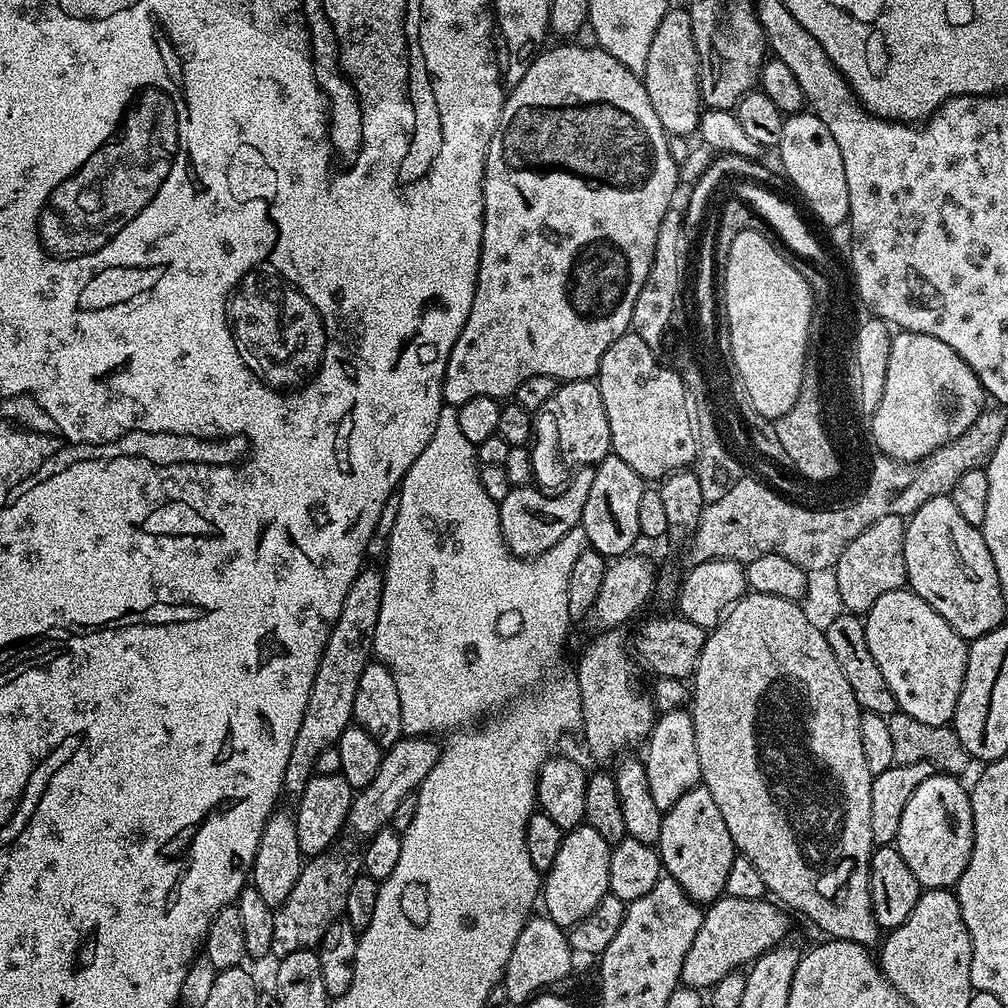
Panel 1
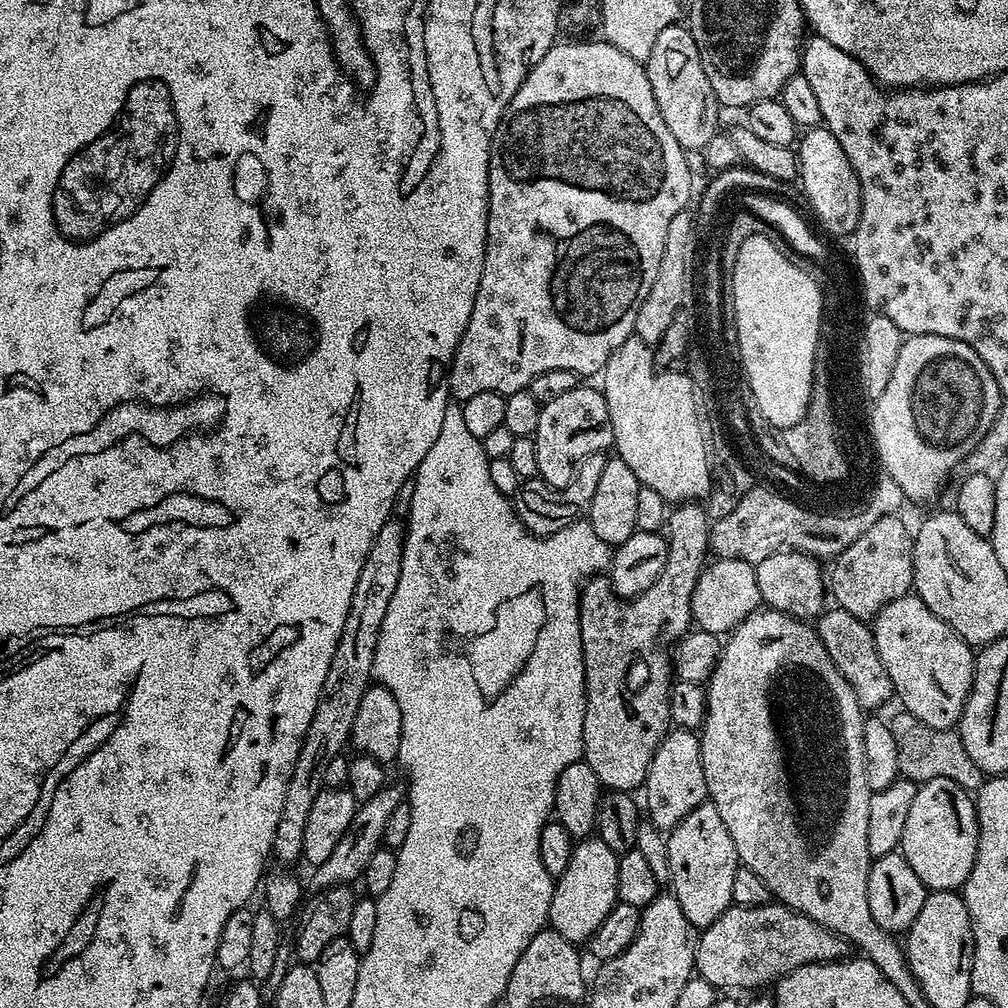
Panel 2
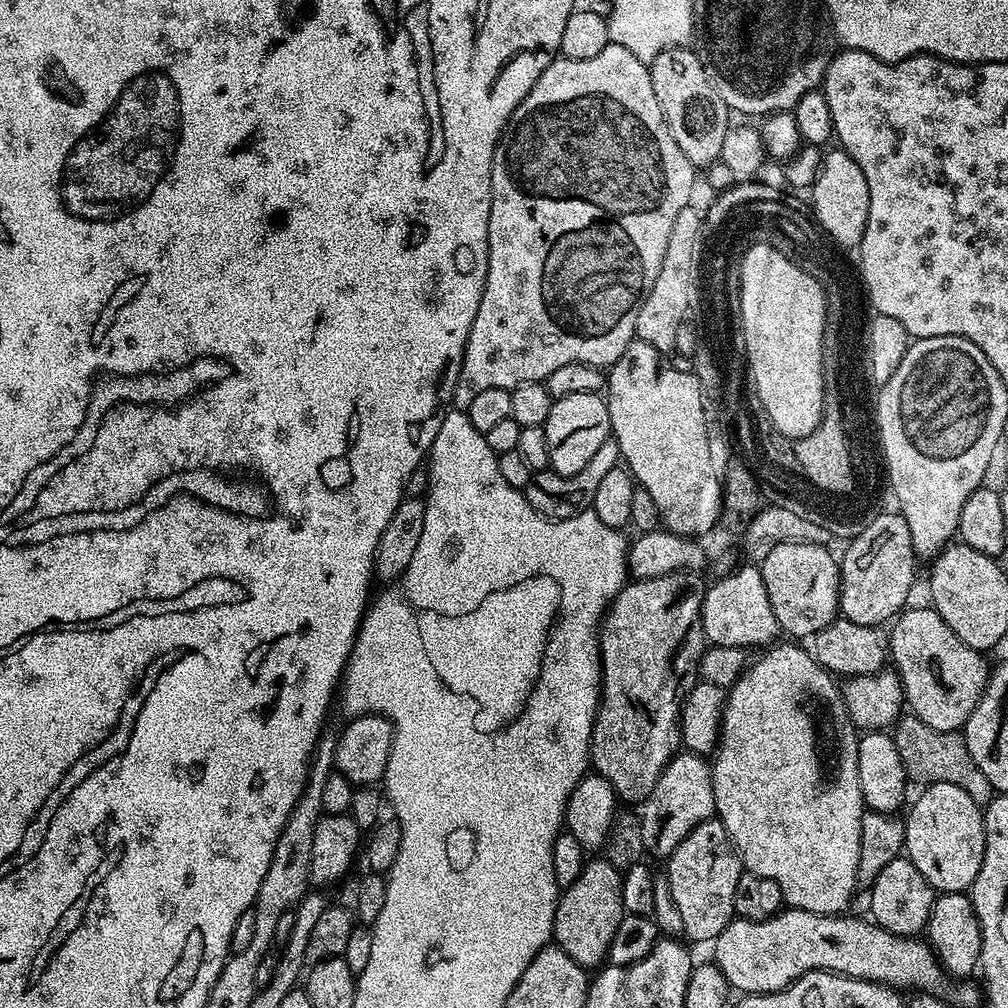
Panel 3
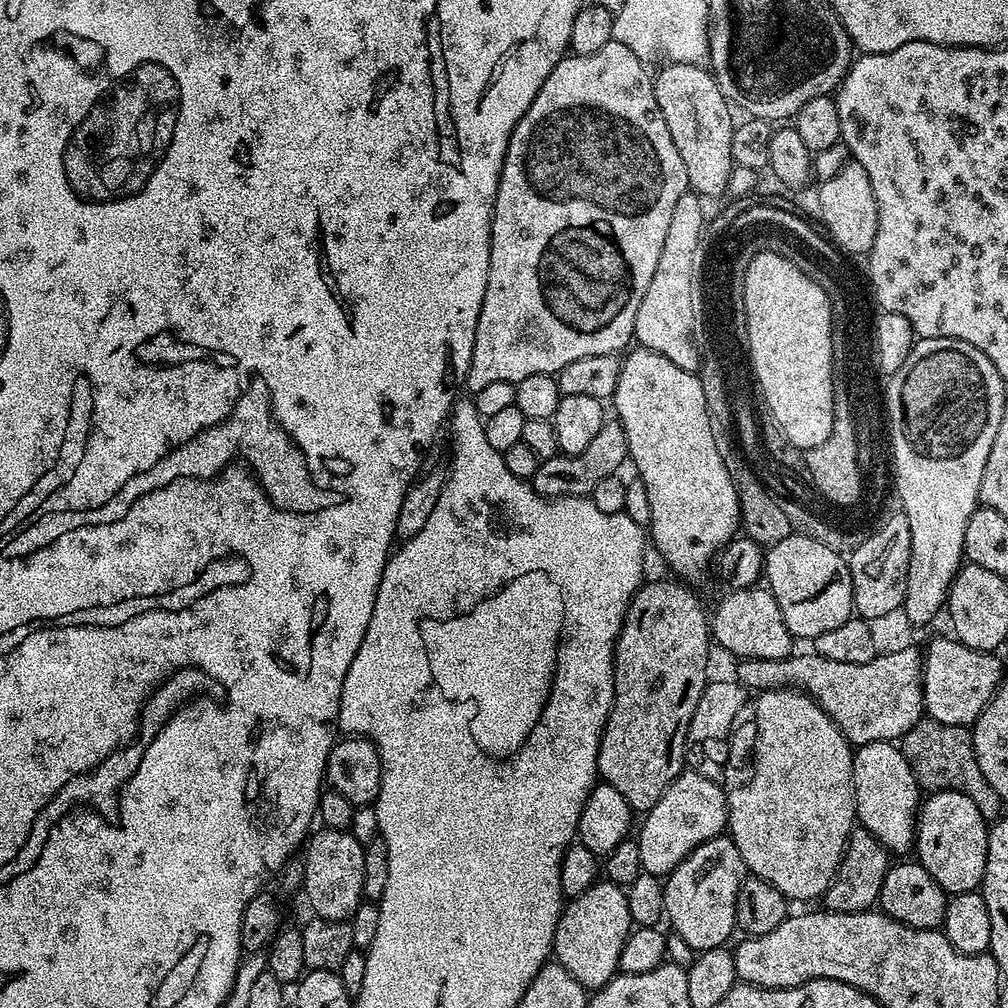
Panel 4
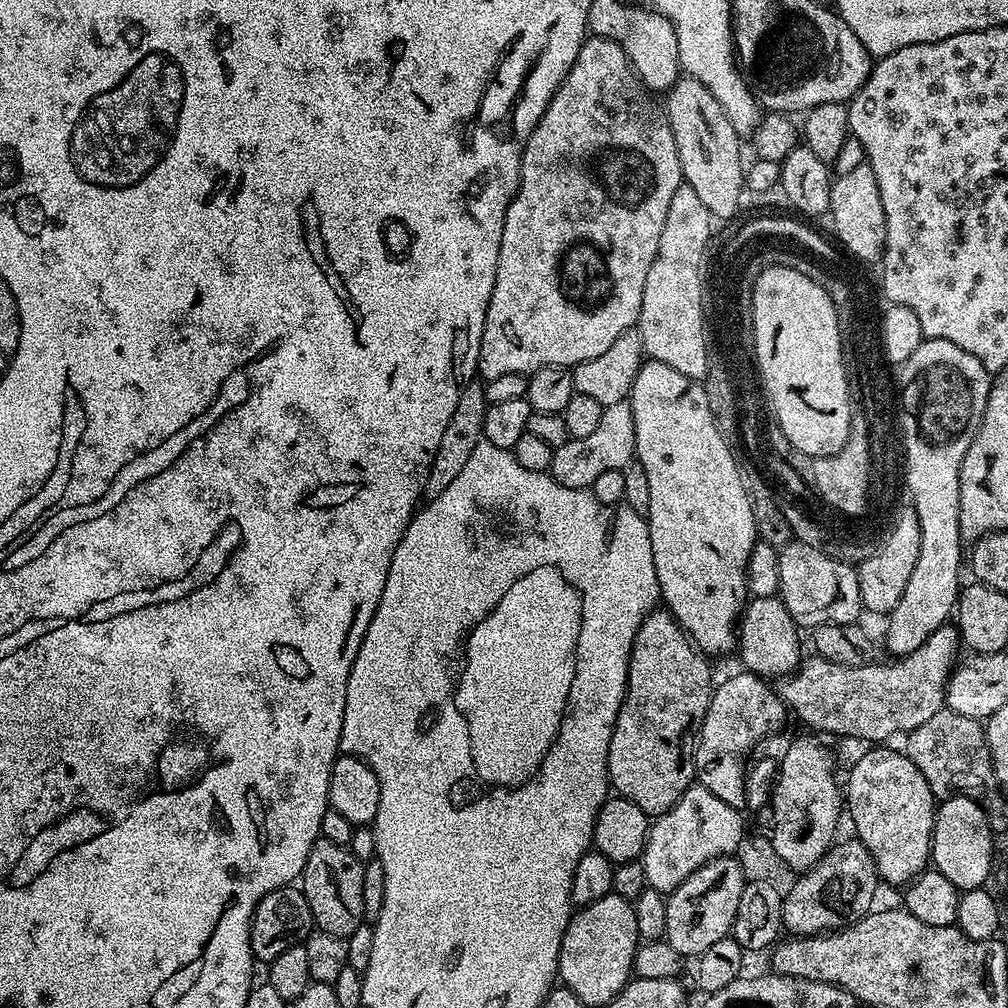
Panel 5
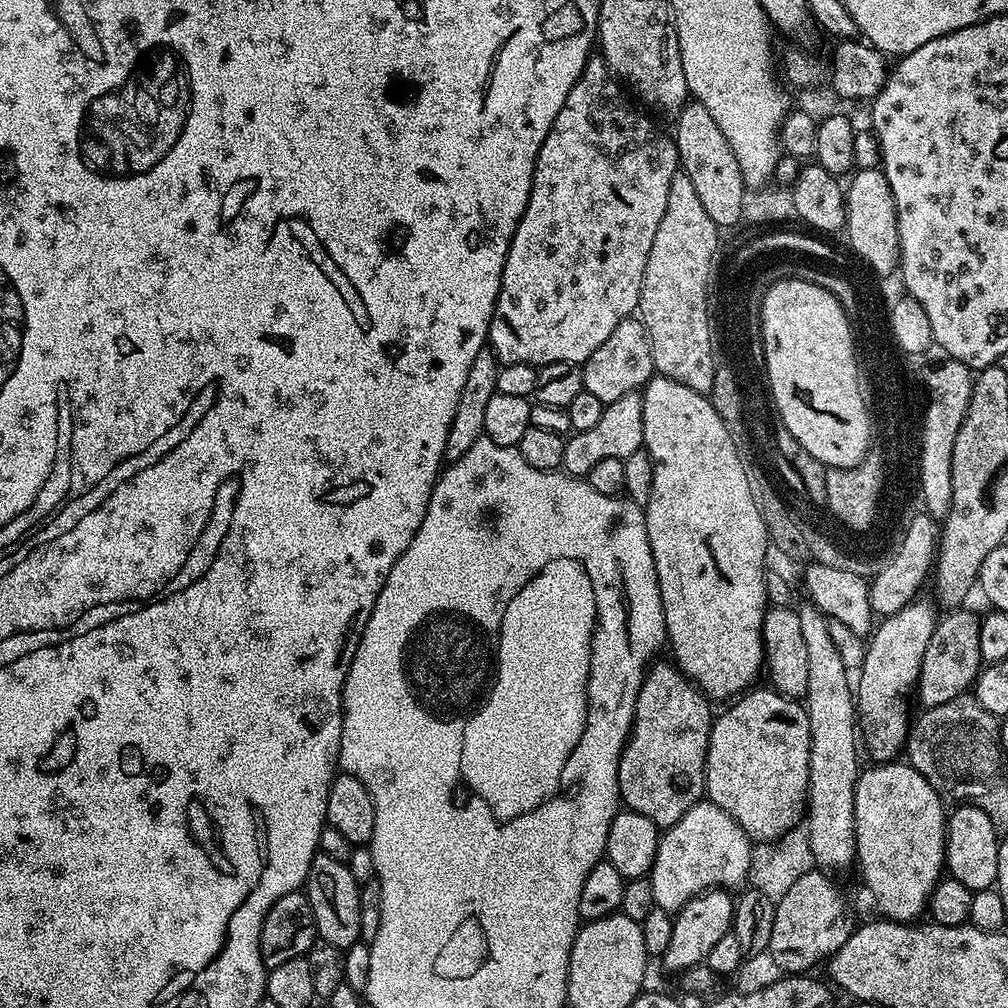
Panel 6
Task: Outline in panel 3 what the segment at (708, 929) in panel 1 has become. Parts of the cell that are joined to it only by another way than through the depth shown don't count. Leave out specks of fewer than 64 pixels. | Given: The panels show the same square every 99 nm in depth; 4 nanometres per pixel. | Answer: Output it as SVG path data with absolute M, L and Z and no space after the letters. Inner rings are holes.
M788 908L781 910L776 915L766 918L765 920L741 920L734 918L726 926L726 930L722 930L722 934L718 934L714 943L711 945L712 956L711 959L718 966L718 970L722 970L722 974L726 974L726 982L729 989L740 991L740 994L759 994L762 992L781 992L783 988L790 987L795 980L802 978L811 972L836 972L839 976L849 976L850 978L858 978L859 980L869 980L875 984L885 984L887 988L894 988L897 990L905 990L904 988L916 988L912 990L919 990L920 992L937 991L943 980L946 980L946 973L940 967L939 960L936 959L936 953L932 950L932 945L920 938L909 938L907 936L895 936L890 934L884 928L880 928L871 919L859 920L853 914L841 914L839 916L823 916L822 914L814 914L807 912L801 908Z

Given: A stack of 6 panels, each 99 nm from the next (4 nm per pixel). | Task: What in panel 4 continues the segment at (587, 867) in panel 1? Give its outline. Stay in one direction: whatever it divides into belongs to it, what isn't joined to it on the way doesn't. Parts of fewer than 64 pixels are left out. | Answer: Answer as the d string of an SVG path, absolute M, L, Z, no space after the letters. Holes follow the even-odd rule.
M597 882L565 903L554 934L555 963L561 964L586 990L606 986L617 975L619 958L634 925L630 918L627 891L621 885Z

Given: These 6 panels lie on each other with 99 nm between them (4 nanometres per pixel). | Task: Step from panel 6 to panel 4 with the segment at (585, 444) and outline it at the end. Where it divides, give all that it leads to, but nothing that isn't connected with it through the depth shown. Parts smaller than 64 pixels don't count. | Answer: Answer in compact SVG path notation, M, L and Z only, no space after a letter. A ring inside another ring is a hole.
M612 418L604 423L602 430L590 441L590 446L577 456L558 455L549 460L541 460L538 470L531 478L532 489L540 496L588 496L602 482L602 478L615 476L629 459L628 443L619 419Z

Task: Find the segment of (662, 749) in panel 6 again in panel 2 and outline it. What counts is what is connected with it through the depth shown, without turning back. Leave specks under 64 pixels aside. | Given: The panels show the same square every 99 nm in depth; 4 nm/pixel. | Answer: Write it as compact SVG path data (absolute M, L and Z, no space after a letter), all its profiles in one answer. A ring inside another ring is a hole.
M677 503L668 513L666 528L666 566L650 590L631 599L621 598L613 592L611 579L604 574L590 577L580 590L580 645L586 682L582 758L590 770L598 774L601 785L613 792L632 792L643 785L650 770L650 762L670 731L672 715L668 696L674 683L672 653L676 643L693 627L694 586L698 586L698 578L710 556L710 517L703 503Z

